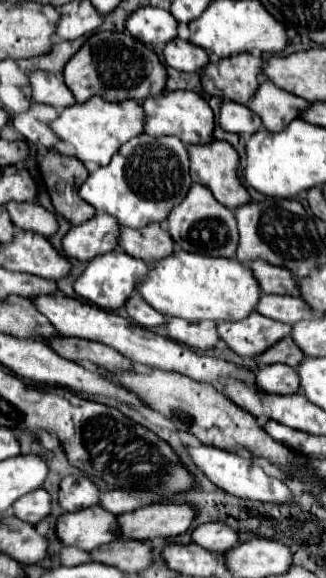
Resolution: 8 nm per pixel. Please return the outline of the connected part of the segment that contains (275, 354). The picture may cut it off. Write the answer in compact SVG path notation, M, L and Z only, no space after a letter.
M284 337L284 339L280 339L278 343L274 343L272 347L268 347L264 353L260 353L258 357L256 357L256 361L258 363L262 363L262 365L272 365L272 363L284 363L284 365L290 365L290 367L294 367L294 365L298 365L298 361L304 357L304 353L298 349L298 353L296 353L296 345L292 343L292 339L290 337Z

